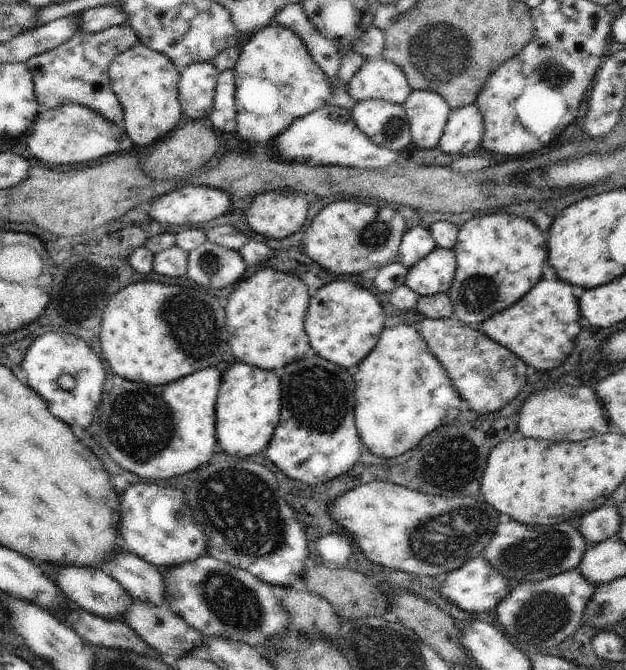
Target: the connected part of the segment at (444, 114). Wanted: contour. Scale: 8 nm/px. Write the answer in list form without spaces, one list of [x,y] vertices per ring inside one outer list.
[[[416,89],[401,104],[410,123],[411,142],[418,148],[438,146],[451,108],[441,94]]]

